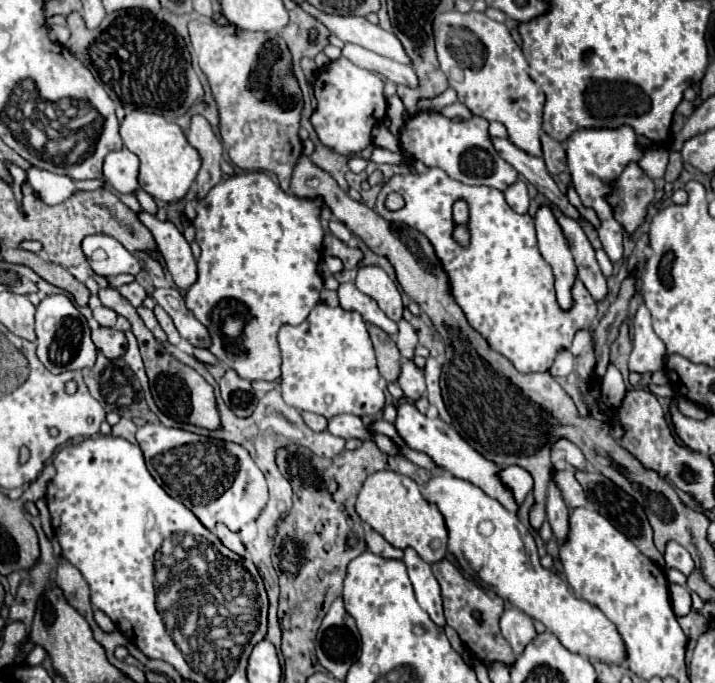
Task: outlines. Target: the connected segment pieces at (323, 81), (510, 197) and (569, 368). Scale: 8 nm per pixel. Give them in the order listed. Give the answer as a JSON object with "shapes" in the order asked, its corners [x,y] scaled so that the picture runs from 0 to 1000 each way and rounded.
{"shapes":[[[[485,85],[466,88],[457,102],[443,108],[441,120],[443,161],[435,170],[435,182],[443,199],[463,220],[491,228],[502,225],[519,211],[519,187],[533,179],[541,164],[541,146],[536,141],[536,117],[510,100],[497,97]]],[[[723,264],[717,272],[712,272],[706,278],[706,290],[709,299],[723,310],[723,313],[734,313],[740,307],[740,284],[737,284],[737,272],[734,266]]],[[[785,510],[779,515],[779,524],[776,524],[776,530],[773,530],[768,545],[773,551],[793,551],[796,545],[801,545],[801,533],[804,533],[804,521],[799,518],[799,512],[796,510]]]]}

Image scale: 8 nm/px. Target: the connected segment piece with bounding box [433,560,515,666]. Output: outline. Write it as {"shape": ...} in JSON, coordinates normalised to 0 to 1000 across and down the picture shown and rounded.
{"shape":[[[628,820],[608,823],[606,840],[617,858],[622,908],[631,919],[636,919],[636,925],[648,937],[650,949],[659,952],[676,969],[703,969],[703,972],[715,975],[720,969],[720,958],[698,922],[698,905],[706,893],[706,881],[698,873],[690,873],[690,876],[681,873],[681,867],[676,861],[670,861],[664,852],[653,849]]]}

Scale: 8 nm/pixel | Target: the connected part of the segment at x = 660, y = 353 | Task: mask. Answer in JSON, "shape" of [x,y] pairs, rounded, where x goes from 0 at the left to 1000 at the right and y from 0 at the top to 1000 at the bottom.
{"shape":[[[897,442],[885,471],[885,515],[880,521],[880,545],[905,548],[919,545],[930,536],[930,504],[913,486],[910,460],[905,448]]]}

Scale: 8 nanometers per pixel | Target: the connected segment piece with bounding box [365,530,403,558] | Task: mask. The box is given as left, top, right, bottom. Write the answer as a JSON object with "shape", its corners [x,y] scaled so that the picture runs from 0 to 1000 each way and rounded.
{"shape":[[[513,776],[510,791],[513,791],[513,802],[516,802],[522,811],[533,811],[536,817],[564,817],[564,805],[547,799],[547,796],[544,796],[533,782],[527,782],[524,776]]]}

